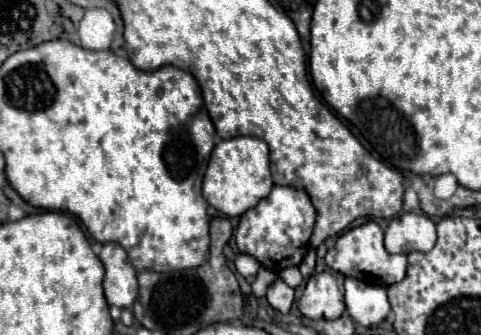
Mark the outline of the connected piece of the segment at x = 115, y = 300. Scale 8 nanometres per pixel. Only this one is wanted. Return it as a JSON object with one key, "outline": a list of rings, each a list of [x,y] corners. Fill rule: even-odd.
{"outline":[[[105,243],[99,259],[105,267],[103,291],[107,303],[119,309],[131,309],[137,299],[137,277],[125,249],[117,243]]]}

